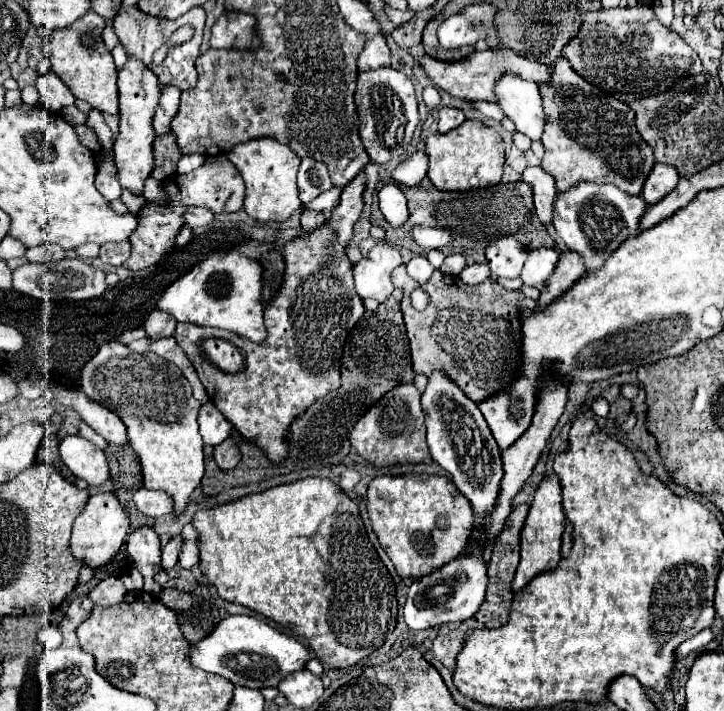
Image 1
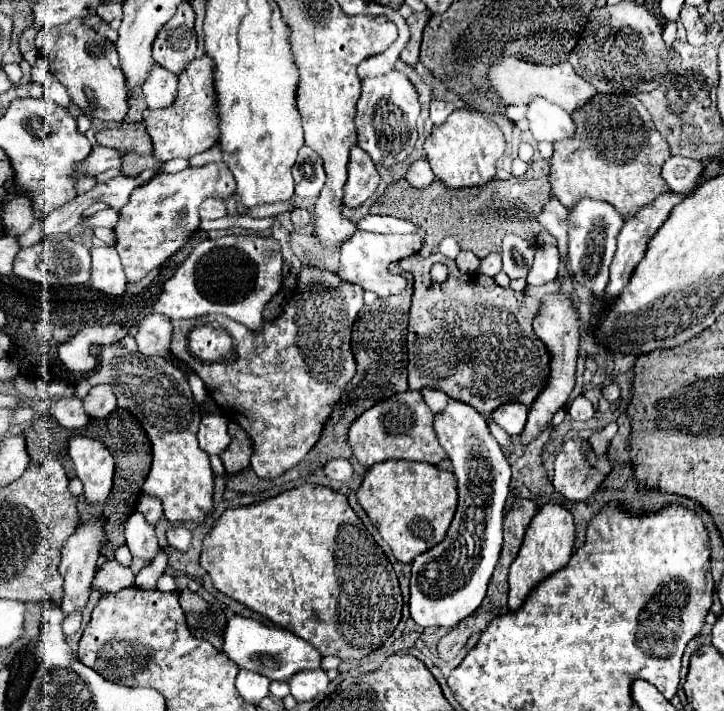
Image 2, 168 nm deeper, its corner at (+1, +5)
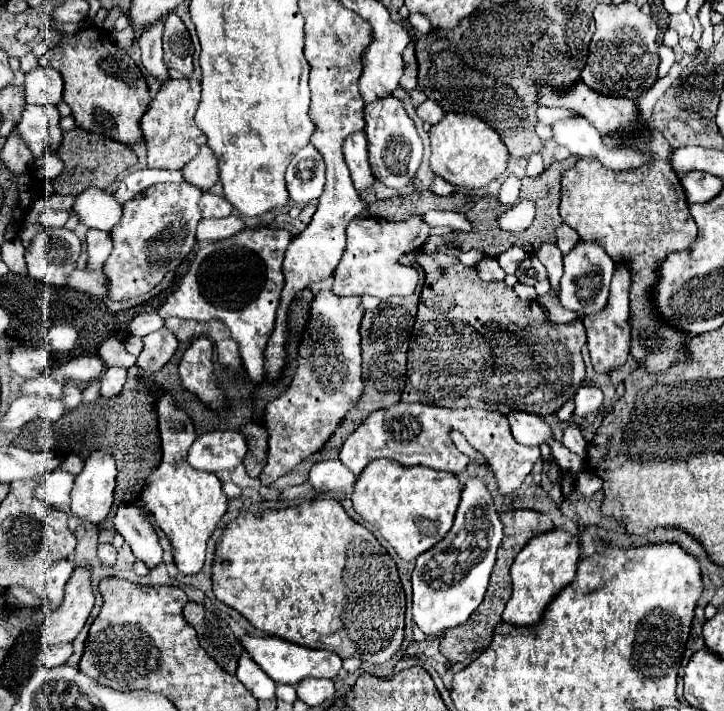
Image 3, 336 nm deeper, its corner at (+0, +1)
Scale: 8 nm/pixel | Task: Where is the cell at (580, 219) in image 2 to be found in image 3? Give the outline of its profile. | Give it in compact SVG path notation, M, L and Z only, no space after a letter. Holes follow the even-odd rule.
M579 242L579 246L575 246L569 254L563 256L563 264L565 264L565 272L563 272L561 290L559 290L561 304L567 310L583 314L583 316L601 312L609 298L609 284L611 284L611 276L615 272L615 262L597 244Z

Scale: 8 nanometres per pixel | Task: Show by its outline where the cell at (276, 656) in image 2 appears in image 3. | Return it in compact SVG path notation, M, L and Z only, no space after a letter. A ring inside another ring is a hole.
M243 636L241 644L277 684L299 684L305 678L335 678L343 666L343 660L335 652L305 648L277 636Z

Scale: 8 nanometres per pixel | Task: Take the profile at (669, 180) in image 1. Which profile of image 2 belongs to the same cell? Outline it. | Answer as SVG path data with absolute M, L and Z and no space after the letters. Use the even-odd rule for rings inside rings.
M672 156L664 166L662 166L662 178L666 186L674 192L682 192L692 196L696 186L700 184L700 178L704 174L704 164L692 158L682 158L682 156Z

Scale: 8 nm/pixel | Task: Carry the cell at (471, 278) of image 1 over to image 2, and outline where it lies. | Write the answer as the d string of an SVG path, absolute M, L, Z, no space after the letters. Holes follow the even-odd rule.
M490 254L486 256L480 266L478 266L478 274L486 274L486 276L496 276L502 270L502 260L500 254Z

